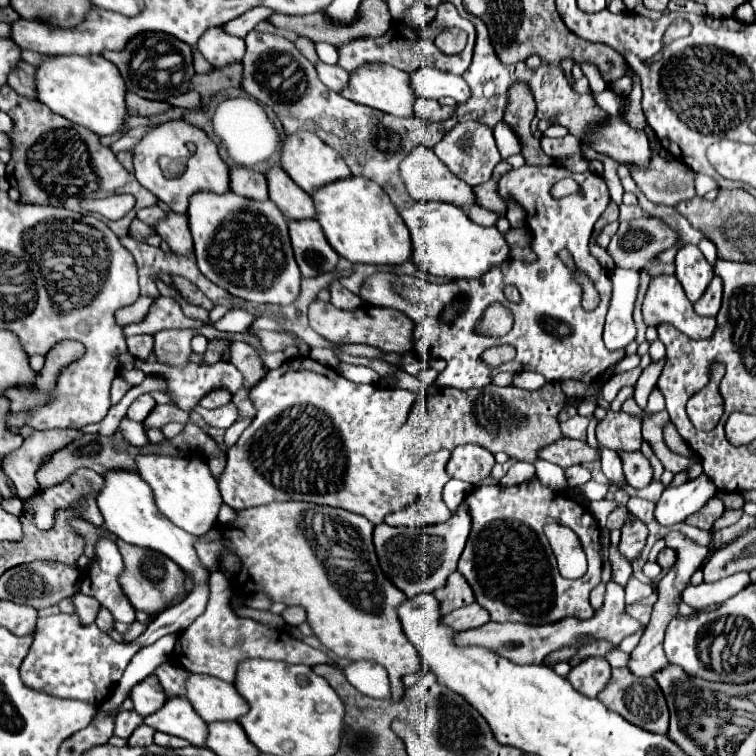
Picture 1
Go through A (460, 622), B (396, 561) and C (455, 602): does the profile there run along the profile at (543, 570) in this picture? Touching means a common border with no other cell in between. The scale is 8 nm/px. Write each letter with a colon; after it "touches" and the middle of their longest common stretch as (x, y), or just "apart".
A: touches (484, 608)
B: touches (467, 536)
C: touches (467, 583)

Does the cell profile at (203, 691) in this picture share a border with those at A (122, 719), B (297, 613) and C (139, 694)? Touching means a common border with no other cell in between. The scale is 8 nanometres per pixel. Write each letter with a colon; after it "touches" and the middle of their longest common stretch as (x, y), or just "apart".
A: apart
B: apart
C: apart

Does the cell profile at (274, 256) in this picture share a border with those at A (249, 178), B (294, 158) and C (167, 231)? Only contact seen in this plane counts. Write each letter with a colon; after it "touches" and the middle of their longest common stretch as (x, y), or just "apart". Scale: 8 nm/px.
A: touches (248, 197)
B: apart
C: touches (191, 234)

